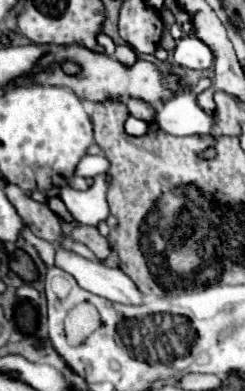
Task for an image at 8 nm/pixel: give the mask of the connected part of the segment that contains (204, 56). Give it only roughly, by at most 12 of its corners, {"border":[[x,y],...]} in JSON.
{"border":[[196,36],[176,42],[174,60],[184,68],[208,70],[210,46]]}

